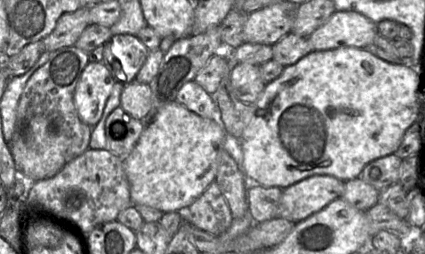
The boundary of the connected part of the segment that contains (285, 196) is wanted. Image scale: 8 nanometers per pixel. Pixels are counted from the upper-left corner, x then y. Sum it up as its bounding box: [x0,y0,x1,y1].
[278,175,345,224]

